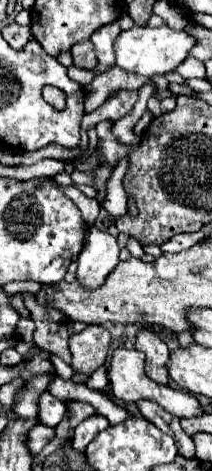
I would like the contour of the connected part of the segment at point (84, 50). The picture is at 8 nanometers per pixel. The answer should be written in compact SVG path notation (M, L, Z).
M89 41L85 43L77 43L73 49L73 65L79 67L79 69L95 69L97 65L97 57L95 57L95 51L93 51L93 45Z

